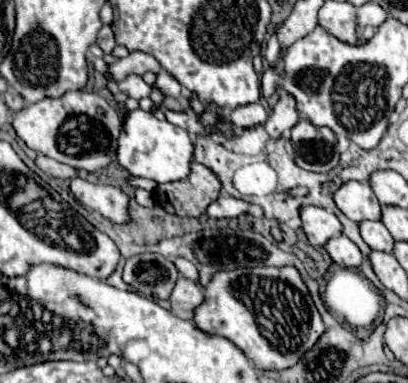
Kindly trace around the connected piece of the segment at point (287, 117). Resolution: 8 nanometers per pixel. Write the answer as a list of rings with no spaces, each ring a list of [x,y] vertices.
[[[282,93],[280,101],[278,101],[278,105],[272,109],[270,119],[268,119],[268,123],[264,125],[264,129],[266,129],[266,133],[270,135],[270,139],[276,141],[276,139],[282,137],[284,131],[290,131],[296,123],[298,123],[298,111],[296,111],[292,99],[288,99],[288,95]]]

